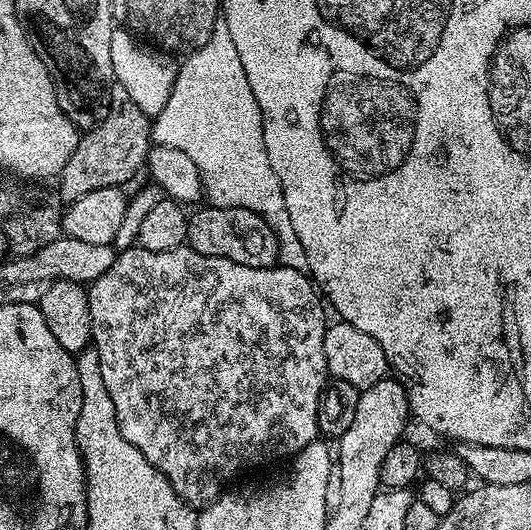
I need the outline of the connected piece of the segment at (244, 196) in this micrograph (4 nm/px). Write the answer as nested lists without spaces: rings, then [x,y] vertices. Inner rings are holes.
[[[222,16],[215,21],[207,43],[190,51],[184,58],[187,59],[179,66],[179,75],[173,84],[173,92],[169,92],[165,108],[161,108],[161,112],[154,115],[152,139],[164,147],[184,153],[193,160],[200,170],[203,193],[210,205],[221,208],[249,208],[249,212],[261,214],[277,236],[278,265],[309,271],[305,248],[301,248],[301,240],[297,240],[297,232],[293,229],[293,220],[289,220],[289,208],[285,208],[285,192],[281,192],[281,180],[277,180],[277,172],[273,172],[273,164],[269,164],[269,156],[265,152],[261,108],[253,96],[253,88],[249,88],[249,80],[245,80],[245,67],[241,65],[241,56],[237,53],[233,39],[229,37],[229,24],[225,24]]]

